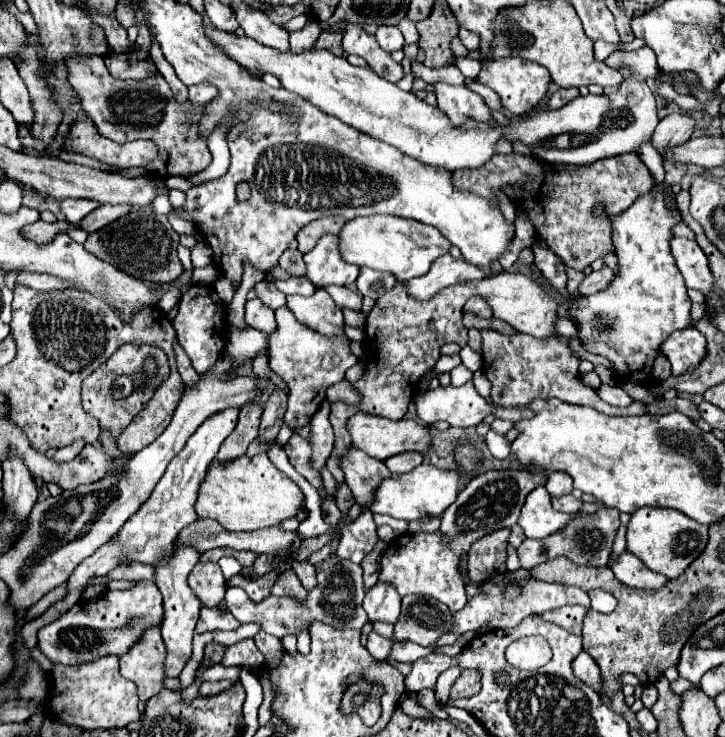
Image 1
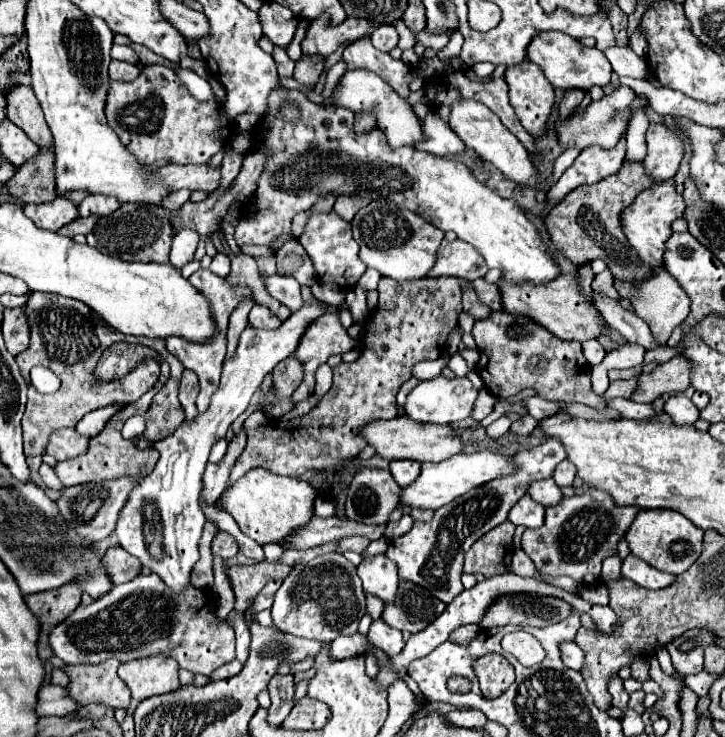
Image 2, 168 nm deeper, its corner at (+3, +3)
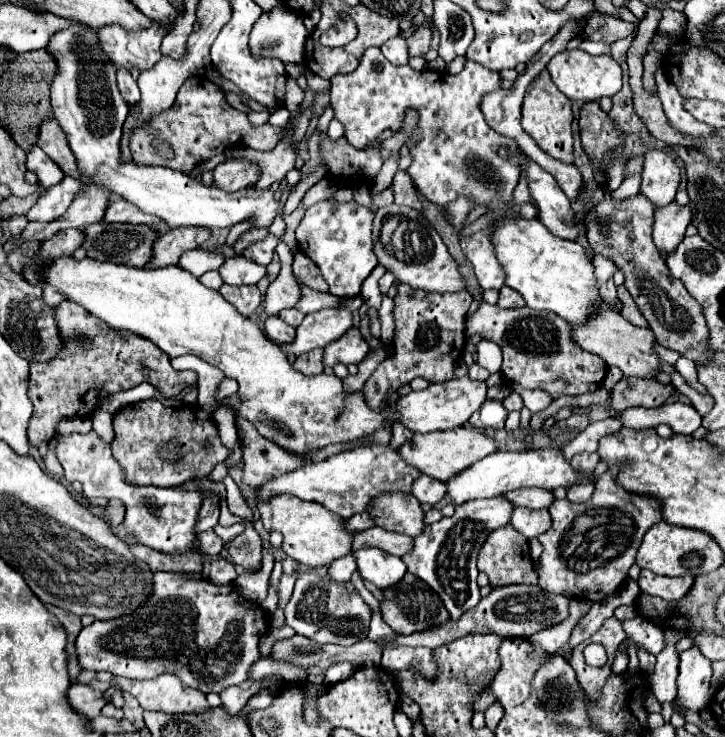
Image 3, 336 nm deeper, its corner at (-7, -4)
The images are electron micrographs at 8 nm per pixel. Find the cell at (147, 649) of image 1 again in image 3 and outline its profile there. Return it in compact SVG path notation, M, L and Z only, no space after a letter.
M163 674L155 680L127 680L113 678L125 692L133 694L145 710L167 712L167 714L183 714L183 712L203 712L209 710L203 692L195 692L193 688L183 686L177 676Z

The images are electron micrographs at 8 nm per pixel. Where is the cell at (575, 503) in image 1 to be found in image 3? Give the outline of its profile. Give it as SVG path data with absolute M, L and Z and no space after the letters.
M519 488L519 490L511 490L505 494L515 506L525 506L525 508L549 508L555 500L551 490L543 490L543 488Z

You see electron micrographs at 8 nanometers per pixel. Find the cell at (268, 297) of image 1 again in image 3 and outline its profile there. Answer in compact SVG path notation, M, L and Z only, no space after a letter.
M289 308L289 310L283 310L283 312L279 312L279 318L283 320L283 322L287 322L289 326L299 326L301 322L303 322L303 312L299 312L297 308Z

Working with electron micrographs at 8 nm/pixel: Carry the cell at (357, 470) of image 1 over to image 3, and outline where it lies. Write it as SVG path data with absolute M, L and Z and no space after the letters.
M405 492L375 496L375 500L371 500L371 504L367 506L367 514L375 522L375 526L407 536L417 536L425 528L419 500Z

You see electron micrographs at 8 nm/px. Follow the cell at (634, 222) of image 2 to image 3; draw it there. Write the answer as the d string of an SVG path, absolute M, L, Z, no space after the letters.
M671 202L663 208L655 208L653 242L663 256L671 254L685 238L685 228L691 224L691 216L691 208L679 206L677 202Z

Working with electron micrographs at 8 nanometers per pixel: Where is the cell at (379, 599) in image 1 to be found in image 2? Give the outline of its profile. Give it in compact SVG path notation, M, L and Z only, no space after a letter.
M385 555L367 557L357 565L357 575L363 581L363 589L381 597L385 603L393 601L397 595L397 565Z

